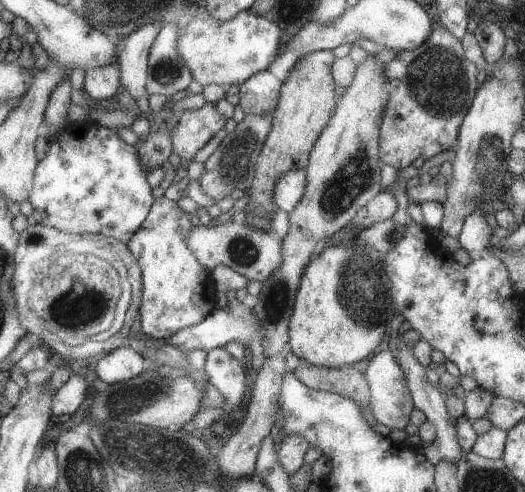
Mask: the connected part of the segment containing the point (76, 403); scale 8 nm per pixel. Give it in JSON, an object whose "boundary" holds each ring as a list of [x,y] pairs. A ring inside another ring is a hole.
{"boundary":[[[71,374],[67,381],[55,390],[51,399],[51,414],[58,416],[72,415],[79,406],[84,404],[87,395],[87,384],[83,377]]]}

